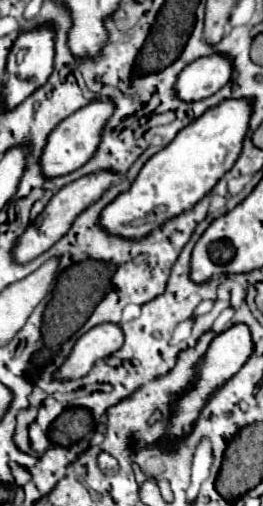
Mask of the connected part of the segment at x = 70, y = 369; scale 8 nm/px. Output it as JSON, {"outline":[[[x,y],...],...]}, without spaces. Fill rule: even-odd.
{"outline":[[[99,324],[85,332],[73,346],[71,356],[55,374],[57,378],[81,378],[101,358],[111,356],[123,346],[123,330],[117,324]]]}

